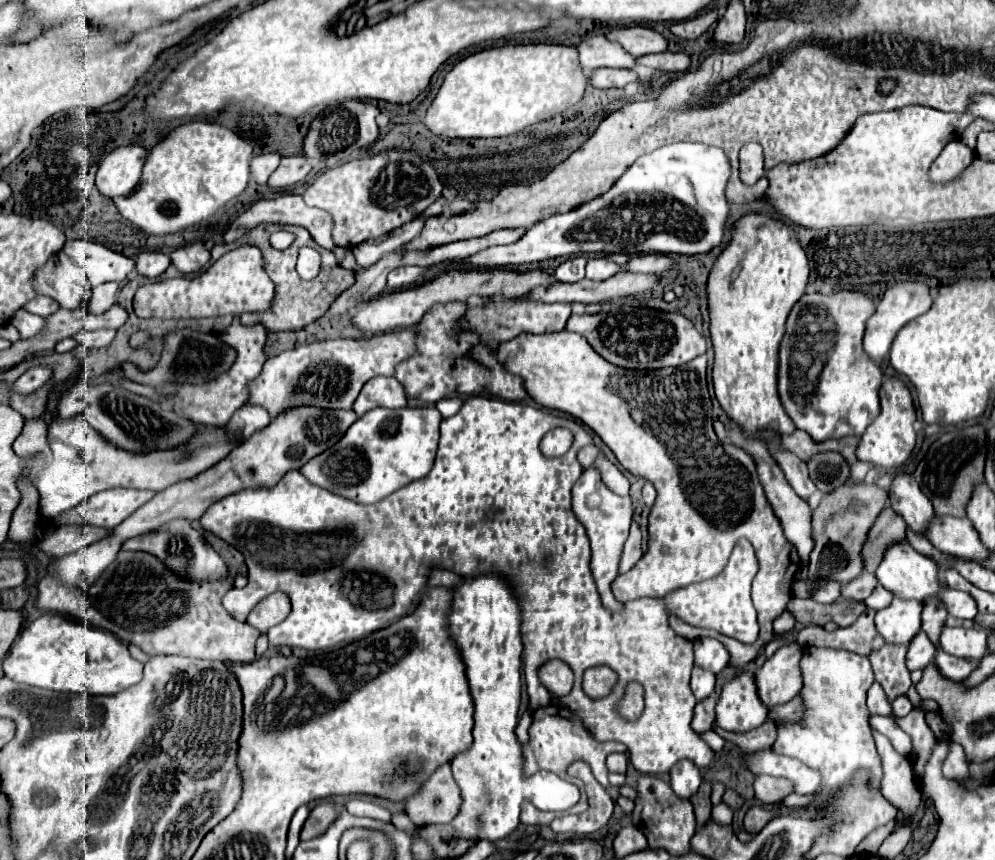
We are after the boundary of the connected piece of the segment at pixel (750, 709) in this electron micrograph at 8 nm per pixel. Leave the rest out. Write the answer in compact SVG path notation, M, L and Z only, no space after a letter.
M744 670L724 684L720 700L716 704L716 724L720 728L744 734L764 724L766 718L768 714L756 694L752 672Z

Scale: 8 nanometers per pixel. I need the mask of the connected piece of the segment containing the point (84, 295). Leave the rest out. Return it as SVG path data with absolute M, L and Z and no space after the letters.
M58 252L36 272L34 288L38 294L54 298L62 308L82 308L90 296L90 284L84 270L64 252Z

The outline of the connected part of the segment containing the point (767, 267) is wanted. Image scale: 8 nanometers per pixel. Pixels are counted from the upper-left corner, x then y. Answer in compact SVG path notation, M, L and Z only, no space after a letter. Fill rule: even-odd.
M750 212L734 224L732 240L716 258L708 276L714 392L732 422L740 424L754 438L758 430L774 430L778 434L796 430L780 404L776 372L784 324L788 312L804 294L808 274L808 256L796 232L780 220Z

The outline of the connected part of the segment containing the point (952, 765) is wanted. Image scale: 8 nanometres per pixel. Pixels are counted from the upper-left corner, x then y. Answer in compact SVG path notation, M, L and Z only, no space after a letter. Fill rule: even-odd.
M948 742L948 756L942 764L942 772L944 776L948 776L948 780L960 780L960 778L966 778L968 776L968 764L964 760L964 750L960 744L956 742Z

